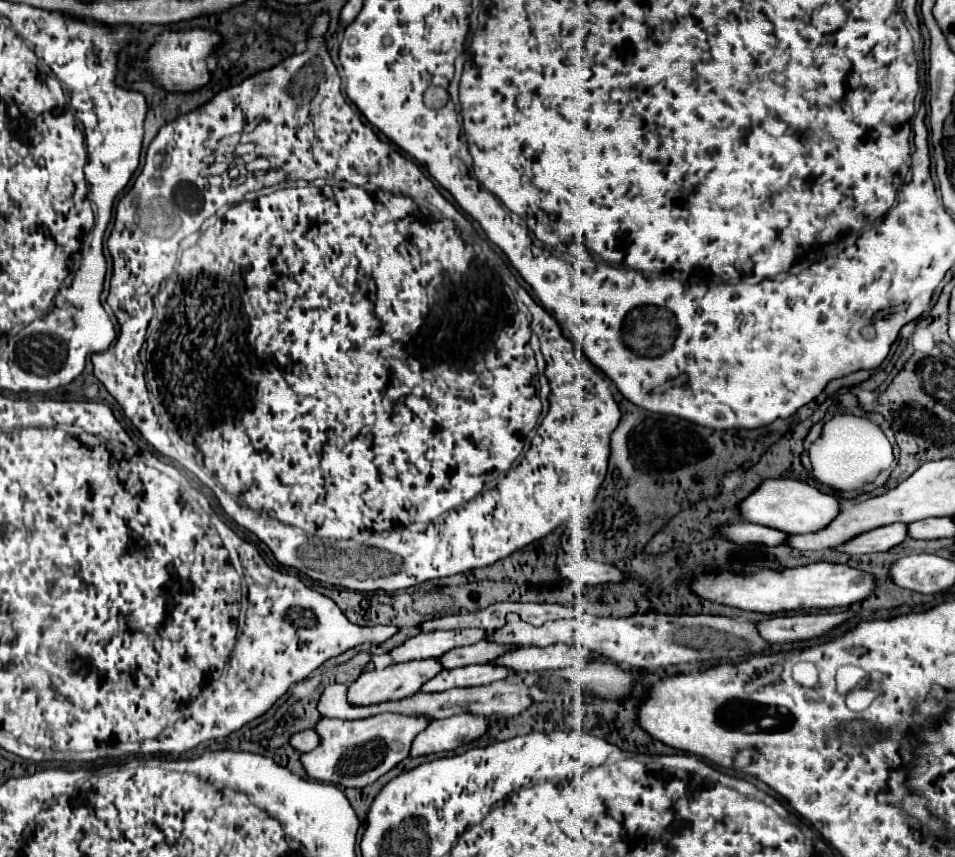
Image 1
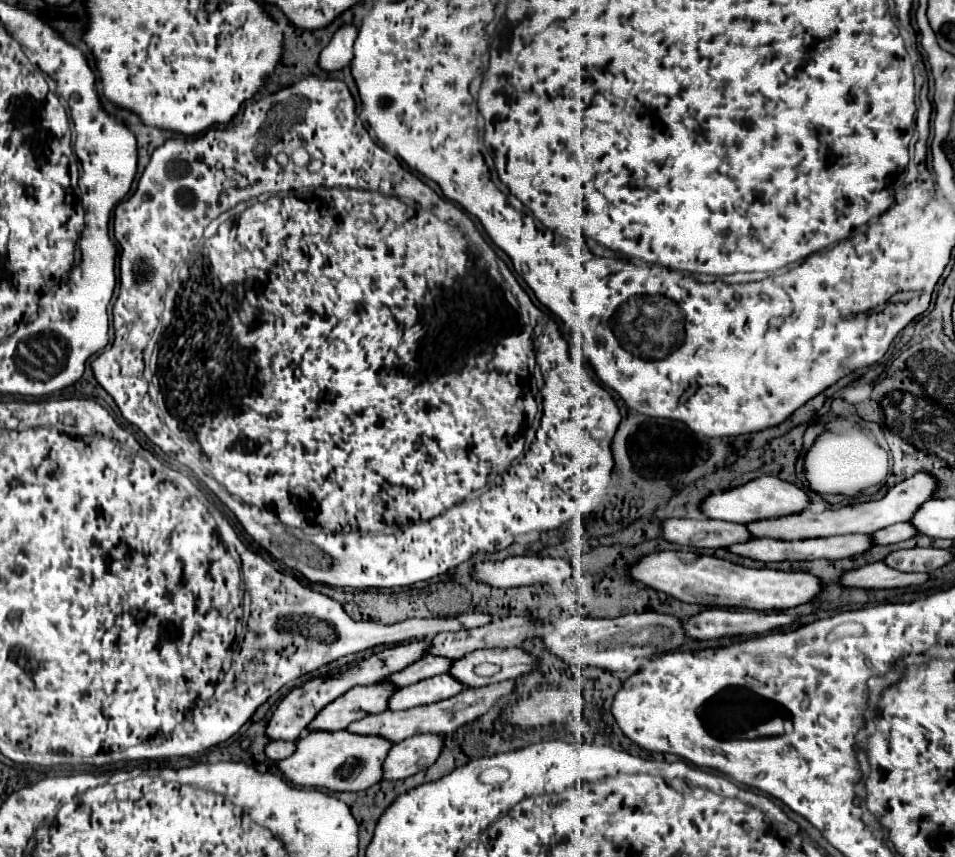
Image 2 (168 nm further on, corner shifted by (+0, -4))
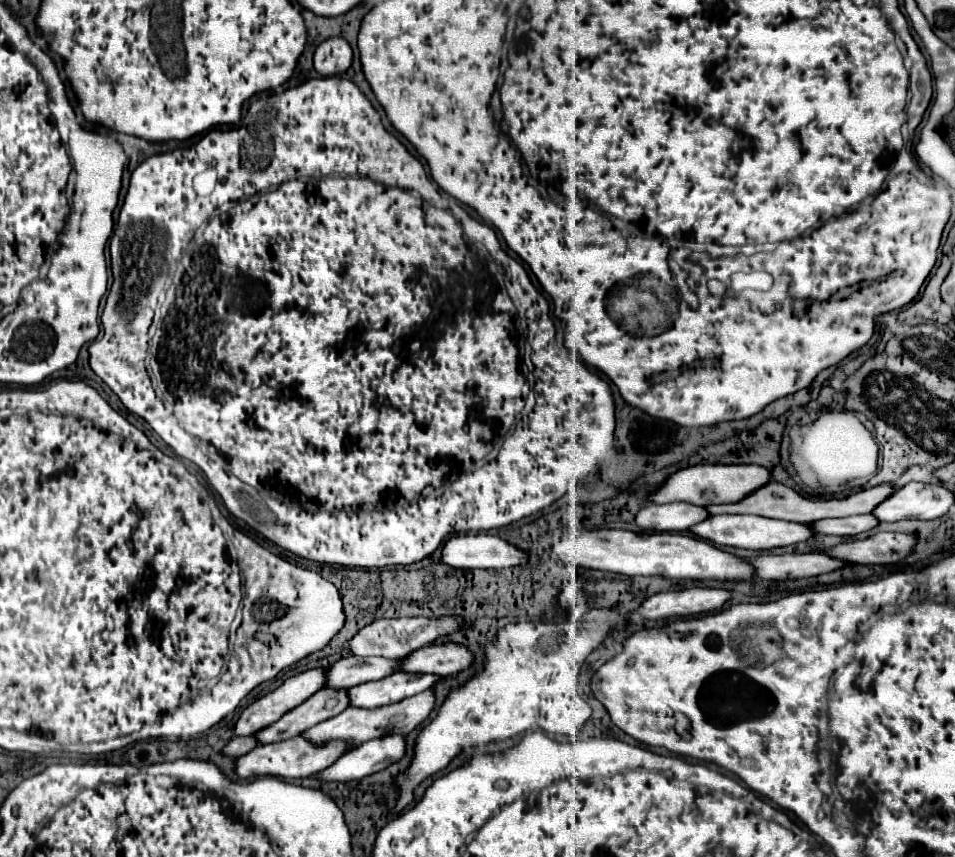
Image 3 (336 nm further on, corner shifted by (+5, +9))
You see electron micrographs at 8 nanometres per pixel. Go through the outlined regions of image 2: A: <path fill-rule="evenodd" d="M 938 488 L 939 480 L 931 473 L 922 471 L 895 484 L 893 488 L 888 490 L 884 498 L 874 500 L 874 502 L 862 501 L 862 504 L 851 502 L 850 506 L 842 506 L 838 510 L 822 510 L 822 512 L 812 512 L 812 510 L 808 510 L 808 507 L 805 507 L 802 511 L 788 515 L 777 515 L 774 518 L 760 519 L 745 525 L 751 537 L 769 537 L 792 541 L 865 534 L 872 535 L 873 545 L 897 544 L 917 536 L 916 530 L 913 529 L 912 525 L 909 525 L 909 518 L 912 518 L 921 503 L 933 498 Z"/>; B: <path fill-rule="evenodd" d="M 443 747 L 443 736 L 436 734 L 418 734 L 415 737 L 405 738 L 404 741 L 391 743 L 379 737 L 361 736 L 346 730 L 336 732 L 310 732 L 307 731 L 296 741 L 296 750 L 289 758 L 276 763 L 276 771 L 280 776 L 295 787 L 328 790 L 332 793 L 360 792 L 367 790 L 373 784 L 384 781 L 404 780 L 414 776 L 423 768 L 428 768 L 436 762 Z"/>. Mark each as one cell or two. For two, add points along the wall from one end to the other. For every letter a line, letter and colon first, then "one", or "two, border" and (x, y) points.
A: two, border (908, 523), (905, 521), (891, 523), (876, 529), (870, 534)
B: two, border (393, 743), (380, 765), (381, 779)

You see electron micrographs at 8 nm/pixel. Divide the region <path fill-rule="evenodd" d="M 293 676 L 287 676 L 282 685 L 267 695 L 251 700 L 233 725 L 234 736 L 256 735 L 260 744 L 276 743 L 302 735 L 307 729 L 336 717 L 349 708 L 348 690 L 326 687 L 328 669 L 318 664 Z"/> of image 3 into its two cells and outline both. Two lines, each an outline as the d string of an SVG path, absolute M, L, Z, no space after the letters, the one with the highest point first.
M318 664L315 665L315 667L316 669L310 666L309 669L303 671L303 673L285 677L280 687L277 686L267 693L267 695L251 700L244 711L241 712L240 716L236 717L235 724L233 725L233 735L256 735L258 731L279 721L279 718L283 717L285 713L291 711L291 709L295 709L297 706L301 705L301 703L307 701L311 695L314 695L319 690L323 689L323 687L326 687L328 669Z
M323 687L307 701L285 713L279 721L258 731L256 737L260 744L291 739L331 717L336 717L349 706L348 690Z

